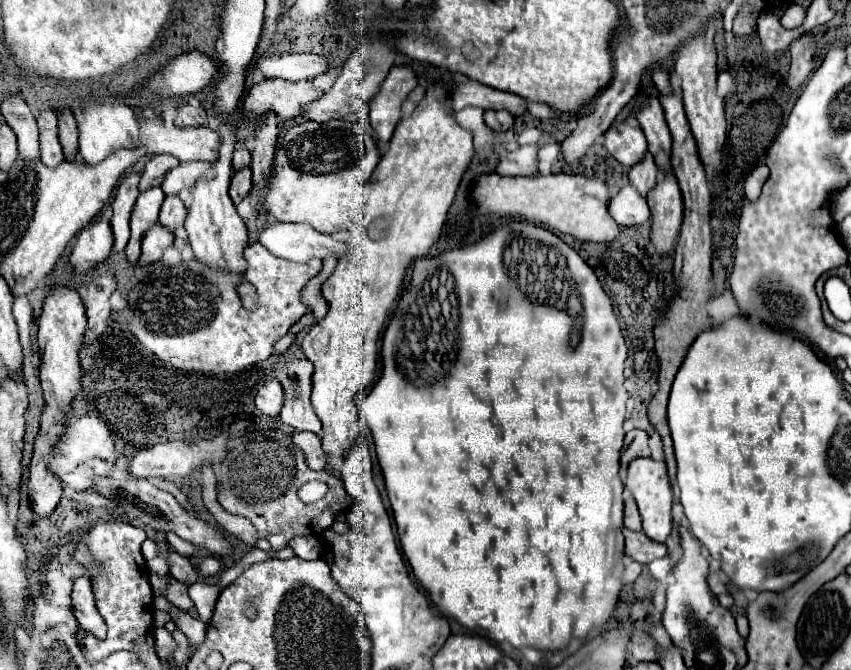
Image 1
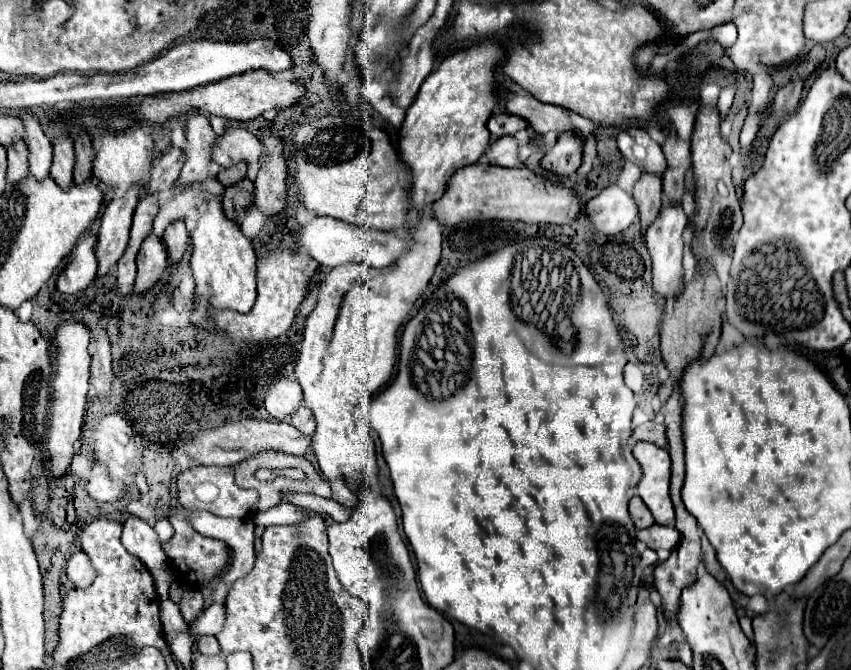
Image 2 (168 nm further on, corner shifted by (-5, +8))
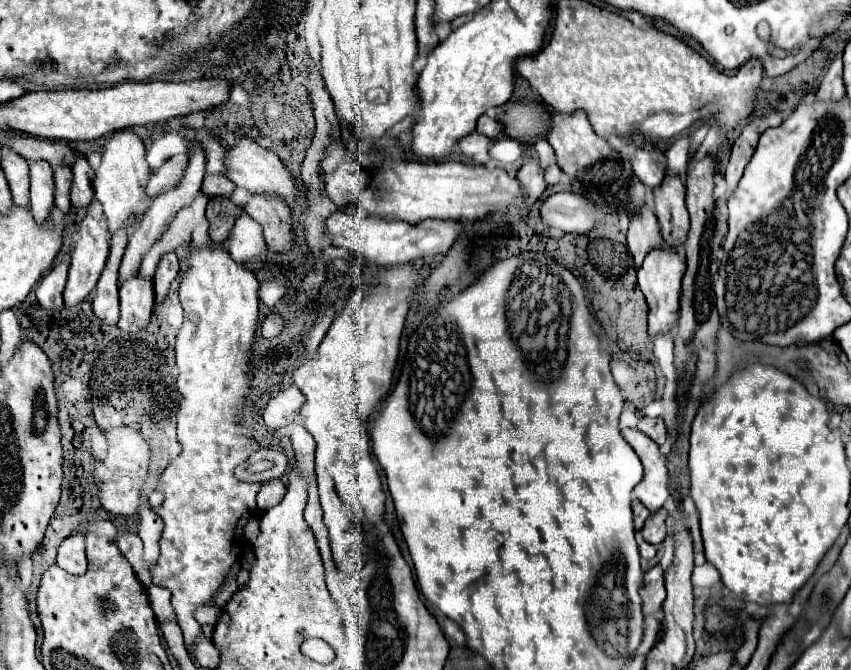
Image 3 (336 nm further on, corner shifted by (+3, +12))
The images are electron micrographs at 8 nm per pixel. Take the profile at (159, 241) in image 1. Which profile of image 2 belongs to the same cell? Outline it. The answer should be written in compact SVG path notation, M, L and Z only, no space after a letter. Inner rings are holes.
M147 236L139 254L137 254L137 280L135 280L135 292L141 294L149 290L163 274L163 268L167 266L167 246L163 238L159 236Z

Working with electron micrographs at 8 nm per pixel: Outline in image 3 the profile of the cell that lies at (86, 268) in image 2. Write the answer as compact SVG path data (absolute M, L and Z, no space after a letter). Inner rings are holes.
M59 262L43 276L43 280L39 282L39 286L35 290L37 302L41 304L41 308L45 308L45 310L63 308L63 288L67 282L67 270L69 270L69 264Z

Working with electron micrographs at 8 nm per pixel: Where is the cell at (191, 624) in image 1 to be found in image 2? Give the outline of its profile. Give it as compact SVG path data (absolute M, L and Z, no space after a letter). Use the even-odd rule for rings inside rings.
M201 636L201 638L197 640L197 650L199 650L201 654L219 654L219 652L221 652L215 636Z

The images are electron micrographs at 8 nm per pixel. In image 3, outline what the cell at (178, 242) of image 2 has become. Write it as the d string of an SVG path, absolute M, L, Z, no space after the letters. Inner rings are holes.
M165 254L159 262L159 268L157 268L157 274L155 274L155 280L153 280L153 284L155 284L155 302L159 300L159 304L161 304L167 298L169 288L175 282L177 274L179 274L179 262L177 262L175 254Z

